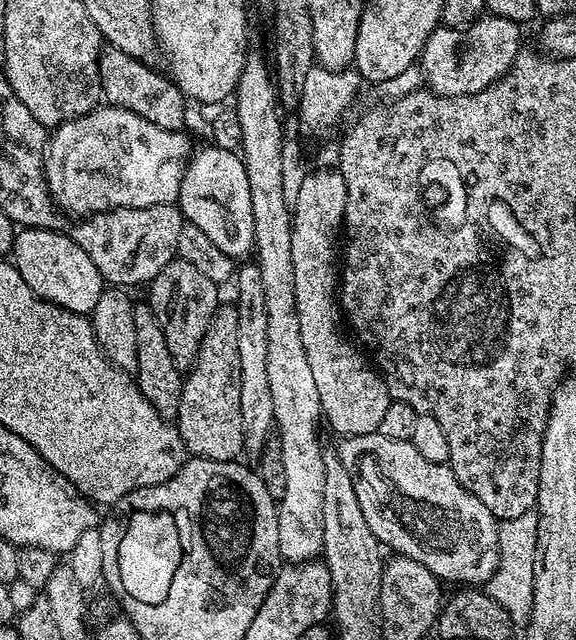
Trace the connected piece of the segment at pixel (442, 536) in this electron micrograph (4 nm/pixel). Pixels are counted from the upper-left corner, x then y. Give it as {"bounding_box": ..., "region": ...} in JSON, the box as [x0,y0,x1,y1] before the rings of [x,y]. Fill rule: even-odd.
{"bounding_box":[336,433,499,585],"region":[[[377,433],[372,435],[351,435],[341,440],[342,448],[337,448],[336,454],[340,457],[340,461],[344,465],[344,469],[348,469],[348,473],[352,477],[352,485],[356,485],[356,497],[360,501],[360,509],[364,513],[364,521],[368,521],[368,529],[372,529],[372,533],[378,538],[383,548],[389,549],[394,555],[403,555],[412,561],[420,561],[420,565],[424,565],[424,569],[431,571],[439,581],[445,581],[447,584],[458,583],[454,585],[485,585],[496,573],[498,568],[498,529],[499,520],[488,509],[488,505],[481,503],[475,495],[468,493],[468,489],[464,489],[464,485],[460,485],[460,481],[454,476],[454,470],[445,462],[433,463],[430,459],[425,459],[420,452],[413,446],[411,440],[396,441],[389,439]]]}

